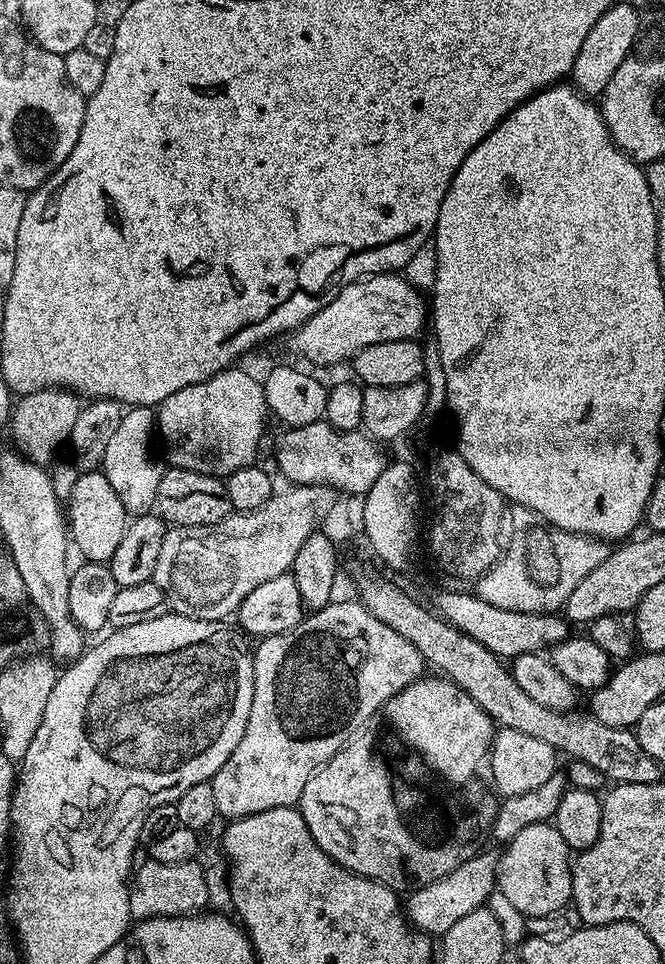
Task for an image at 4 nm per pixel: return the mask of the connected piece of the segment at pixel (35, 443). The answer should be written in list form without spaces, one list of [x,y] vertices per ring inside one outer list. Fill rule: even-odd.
[[[43,388],[37,392],[23,393],[13,403],[10,417],[15,447],[35,464],[51,465],[54,460],[52,452],[71,441],[74,422],[78,422],[81,407],[81,397],[67,388]]]

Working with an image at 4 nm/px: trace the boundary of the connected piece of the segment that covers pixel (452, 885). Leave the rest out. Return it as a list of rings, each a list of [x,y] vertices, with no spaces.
[[[480,850],[477,851],[476,855],[471,856],[467,862],[458,865],[454,870],[450,870],[450,874],[446,874],[442,878],[438,878],[411,893],[406,900],[406,915],[413,928],[427,934],[429,937],[440,938],[443,937],[446,930],[450,930],[450,926],[454,926],[454,922],[458,922],[458,918],[470,914],[470,910],[478,910],[485,907],[489,903],[492,892],[497,891],[497,888],[497,861],[490,853]]]

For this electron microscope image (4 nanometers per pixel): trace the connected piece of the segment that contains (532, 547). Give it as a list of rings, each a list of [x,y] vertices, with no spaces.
[[[513,507],[510,512],[510,528],[511,524],[512,537],[509,540],[507,537],[506,547],[501,551],[496,565],[474,584],[475,595],[490,602],[490,606],[498,606],[502,610],[555,613],[563,609],[570,594],[574,594],[574,586],[578,586],[578,582],[582,582],[582,578],[586,578],[590,570],[595,570],[600,563],[606,562],[610,551],[609,545],[603,539],[555,528],[549,520],[542,519],[529,508]]]

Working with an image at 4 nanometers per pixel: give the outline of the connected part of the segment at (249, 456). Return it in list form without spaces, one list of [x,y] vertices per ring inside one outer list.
[[[233,366],[211,376],[206,382],[186,386],[158,405],[158,436],[162,448],[168,451],[167,463],[174,468],[185,468],[207,476],[226,478],[234,470],[242,470],[257,458],[260,439],[264,436],[264,415],[269,415],[269,406],[264,400],[264,385],[240,366]]]

